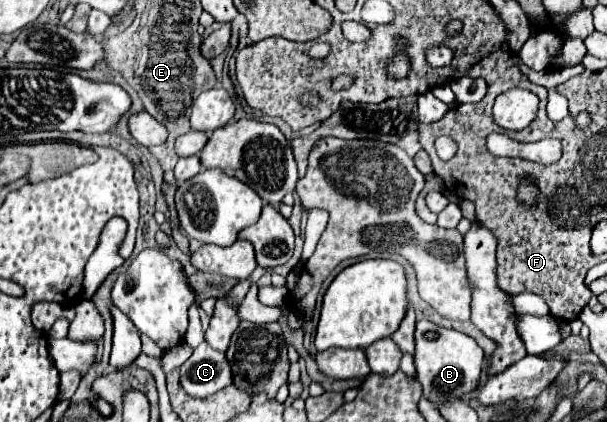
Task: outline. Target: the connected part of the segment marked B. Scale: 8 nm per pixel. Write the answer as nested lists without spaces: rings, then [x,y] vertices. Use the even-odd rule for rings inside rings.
[[[421,319],[415,327],[415,369],[417,379],[423,385],[423,397],[431,403],[445,403],[461,399],[465,393],[471,393],[479,387],[483,363],[483,349],[477,341],[461,331],[443,329],[435,323]]]

